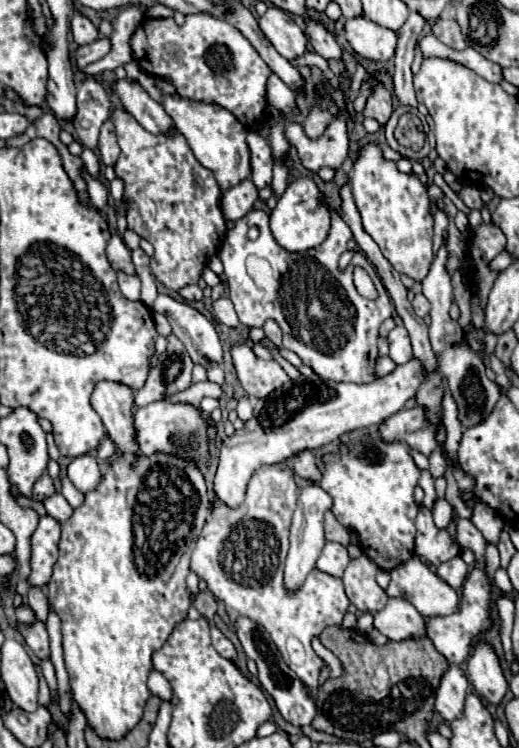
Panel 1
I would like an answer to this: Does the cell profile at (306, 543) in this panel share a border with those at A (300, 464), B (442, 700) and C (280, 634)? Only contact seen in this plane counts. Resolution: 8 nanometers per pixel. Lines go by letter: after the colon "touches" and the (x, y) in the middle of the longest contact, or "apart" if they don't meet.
A: touches (312, 483)
B: apart
C: touches (288, 550)

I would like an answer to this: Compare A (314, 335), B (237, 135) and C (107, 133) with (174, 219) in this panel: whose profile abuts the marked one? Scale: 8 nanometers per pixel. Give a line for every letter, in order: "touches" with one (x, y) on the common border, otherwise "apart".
A: touches (221, 243)
B: touches (198, 160)
C: touches (117, 140)

